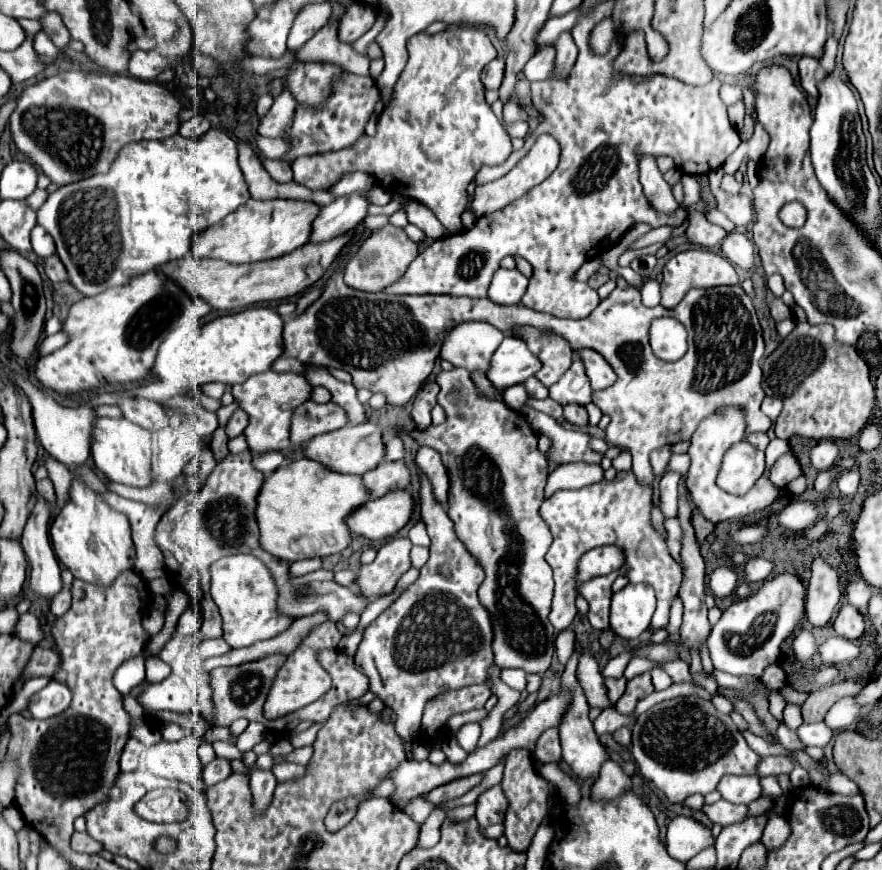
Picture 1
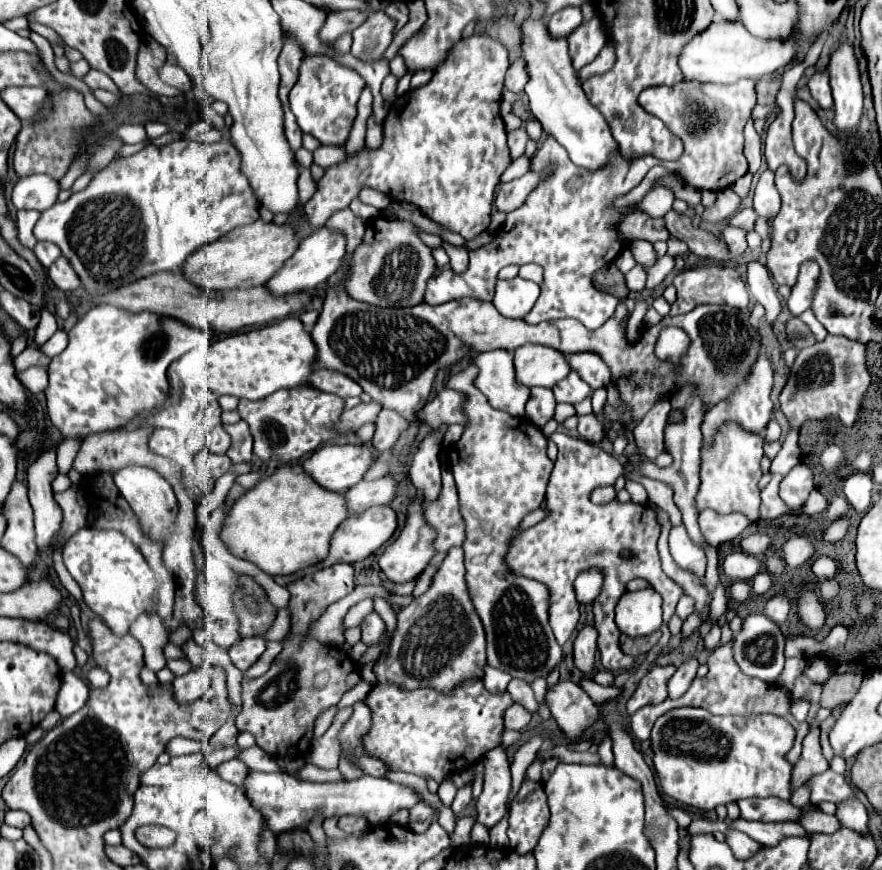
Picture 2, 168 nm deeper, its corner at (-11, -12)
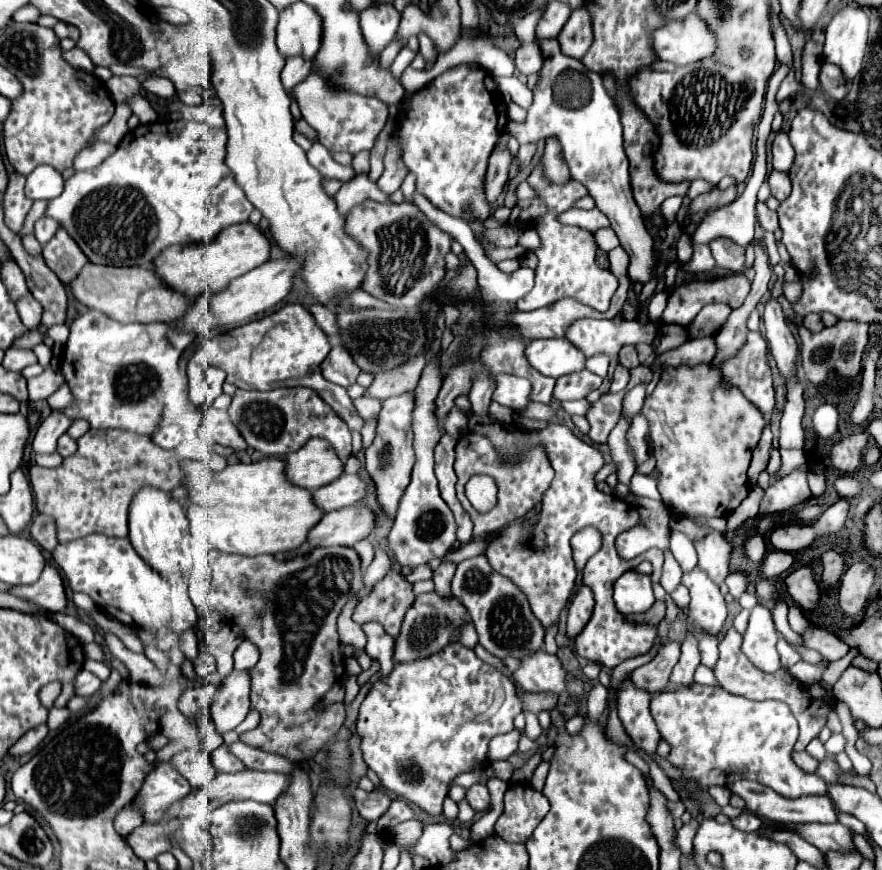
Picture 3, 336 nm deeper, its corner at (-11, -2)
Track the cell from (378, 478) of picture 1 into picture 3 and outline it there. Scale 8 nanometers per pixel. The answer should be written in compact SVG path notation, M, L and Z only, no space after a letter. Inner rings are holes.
M343 474L335 482L315 490L313 498L317 506L321 506L325 512L331 512L357 504L359 500L363 500L365 492L367 492L367 484L361 480L361 476Z

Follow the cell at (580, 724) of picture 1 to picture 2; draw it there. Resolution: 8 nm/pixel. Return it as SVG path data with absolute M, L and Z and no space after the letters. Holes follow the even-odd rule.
M559 680L555 686L547 688L545 704L569 742L575 742L597 716L595 702L579 684L569 680Z

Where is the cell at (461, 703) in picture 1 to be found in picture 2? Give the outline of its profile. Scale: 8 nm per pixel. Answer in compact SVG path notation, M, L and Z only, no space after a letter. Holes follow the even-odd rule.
M467 680L467 684L461 684L455 692L441 694L431 688L415 688L405 690L393 684L377 684L371 688L367 698L363 700L371 708L371 730L363 738L365 752L371 758L381 758L391 772L403 770L417 774L421 778L433 778L441 782L451 772L459 772L463 768L469 768L479 762L489 750L501 744L501 736L505 732L503 726L503 712L507 706L513 704L509 692L491 694L483 688L481 680Z

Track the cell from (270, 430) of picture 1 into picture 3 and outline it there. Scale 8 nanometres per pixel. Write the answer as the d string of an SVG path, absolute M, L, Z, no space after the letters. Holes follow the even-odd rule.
M277 388L271 392L237 390L229 406L229 416L245 442L265 456L287 456L299 450L309 438L331 442L343 460L351 456L351 434L347 422L311 388Z

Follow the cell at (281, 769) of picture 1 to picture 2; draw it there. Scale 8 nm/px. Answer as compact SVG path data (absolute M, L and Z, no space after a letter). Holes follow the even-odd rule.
M249 772L247 780L243 782L243 792L251 806L259 810L269 828L279 834L285 830L293 830L299 826L305 826L311 822L311 818L321 812L323 818L341 818L341 816L363 816L369 820L369 824L379 826L383 824L393 812L401 808L411 808L419 802L419 796L405 786L393 784L385 778L373 778L373 776L363 776L359 780L351 782L307 782L297 776L285 774L285 772L275 772L275 774L265 774L265 772Z

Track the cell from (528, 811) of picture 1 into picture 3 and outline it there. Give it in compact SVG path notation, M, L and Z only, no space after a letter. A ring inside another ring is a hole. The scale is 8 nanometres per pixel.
M529 782L511 784L505 792L505 812L497 820L495 832L507 842L525 842L547 812L547 798L539 790L531 788Z

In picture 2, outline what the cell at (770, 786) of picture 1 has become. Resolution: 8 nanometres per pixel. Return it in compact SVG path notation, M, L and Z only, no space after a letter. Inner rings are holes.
M820 708L817 724L811 726L811 732L803 740L803 754L801 754L801 760L795 764L795 772L793 772L795 788L803 786L811 776L817 776L819 772L825 772L829 768L829 762L823 758L821 746L819 746L819 722L823 722L829 714L831 714L830 709Z

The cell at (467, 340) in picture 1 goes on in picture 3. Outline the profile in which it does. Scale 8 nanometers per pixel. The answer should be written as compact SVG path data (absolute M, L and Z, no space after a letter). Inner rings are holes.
M495 374L493 382L495 382L495 392L493 392L495 402L517 412L529 404L531 382L527 378L519 378L513 374Z

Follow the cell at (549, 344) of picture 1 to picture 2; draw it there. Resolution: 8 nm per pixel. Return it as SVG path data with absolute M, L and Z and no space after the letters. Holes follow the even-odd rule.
M571 370L571 374L561 380L555 388L553 388L553 394L555 394L555 400L557 402L567 402L567 404L577 404L579 400L585 400L593 394L591 386L587 386L579 374L575 370Z

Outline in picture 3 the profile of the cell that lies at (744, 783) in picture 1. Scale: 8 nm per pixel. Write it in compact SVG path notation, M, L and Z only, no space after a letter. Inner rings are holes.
M735 782L729 786L739 794L747 810L775 822L837 822L829 796L801 796L783 798L775 790L759 782Z

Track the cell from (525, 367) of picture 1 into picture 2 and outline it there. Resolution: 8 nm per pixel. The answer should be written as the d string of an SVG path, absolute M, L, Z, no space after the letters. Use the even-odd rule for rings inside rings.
M525 344L523 348L517 348L513 352L513 362L517 380L527 388L553 388L571 372L567 358L559 350L539 344Z

